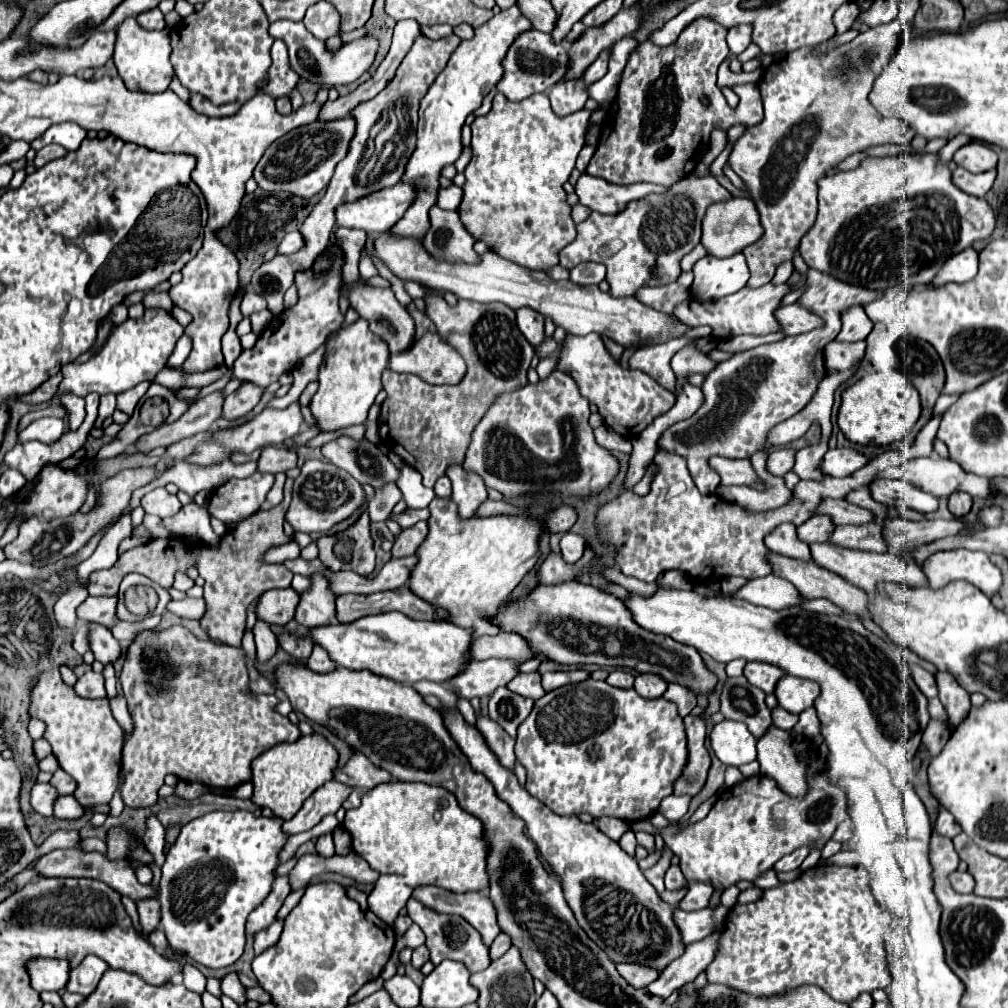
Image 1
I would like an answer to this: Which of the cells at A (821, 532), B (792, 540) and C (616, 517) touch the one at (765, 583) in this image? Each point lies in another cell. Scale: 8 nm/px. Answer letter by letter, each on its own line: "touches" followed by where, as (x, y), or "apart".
A: apart
B: apart
C: touches (759, 577)

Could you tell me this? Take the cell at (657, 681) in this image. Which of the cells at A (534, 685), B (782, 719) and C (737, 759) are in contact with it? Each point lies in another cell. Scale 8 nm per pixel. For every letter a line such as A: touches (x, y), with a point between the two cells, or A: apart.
A: apart
B: apart
C: apart

